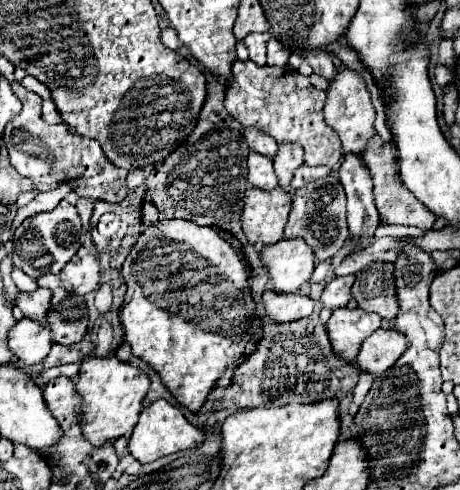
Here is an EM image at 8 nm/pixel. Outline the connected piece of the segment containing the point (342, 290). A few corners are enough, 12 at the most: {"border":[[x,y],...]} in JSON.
{"border":[[354,276],[328,282],[322,306],[330,310],[346,306]]}

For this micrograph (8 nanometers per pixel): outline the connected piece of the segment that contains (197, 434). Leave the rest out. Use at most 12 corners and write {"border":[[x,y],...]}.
{"border":[[170,402],[140,412],[128,448],[142,464],[196,450],[202,430]]}

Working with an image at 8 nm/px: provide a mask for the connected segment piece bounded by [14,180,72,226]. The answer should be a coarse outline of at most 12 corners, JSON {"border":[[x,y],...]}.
{"border":[[60,182],[54,190],[38,192],[30,204],[18,208],[14,226],[26,216],[52,210],[72,182]]}

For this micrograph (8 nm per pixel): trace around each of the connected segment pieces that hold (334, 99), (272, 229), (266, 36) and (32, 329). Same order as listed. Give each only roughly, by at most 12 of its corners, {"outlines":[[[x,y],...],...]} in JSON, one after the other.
{"outlines":[[[338,70],[324,106],[346,154],[362,156],[374,132],[366,82]],[[246,190],[240,224],[248,244],[282,240],[292,198]],[[270,32],[248,34],[242,42],[250,60],[266,64],[266,44]],[[22,318],[8,332],[8,348],[24,366],[42,362],[50,332]]]}

